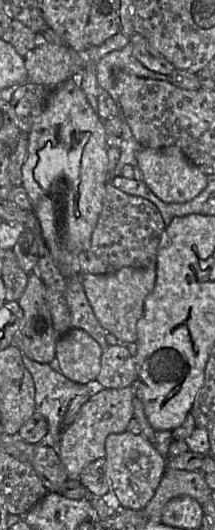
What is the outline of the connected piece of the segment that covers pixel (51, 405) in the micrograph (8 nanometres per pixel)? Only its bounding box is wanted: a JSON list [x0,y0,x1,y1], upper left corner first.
[21,354,104,455]

